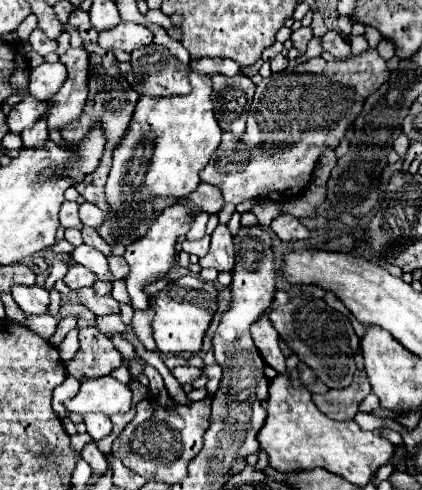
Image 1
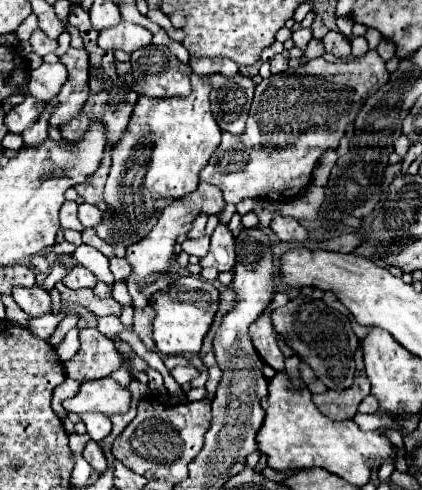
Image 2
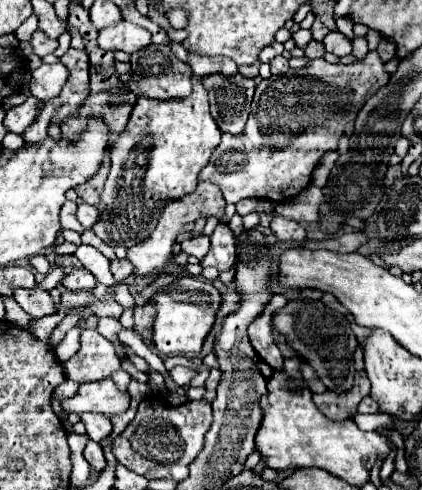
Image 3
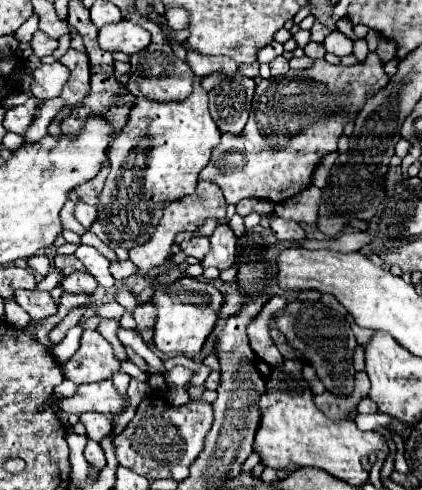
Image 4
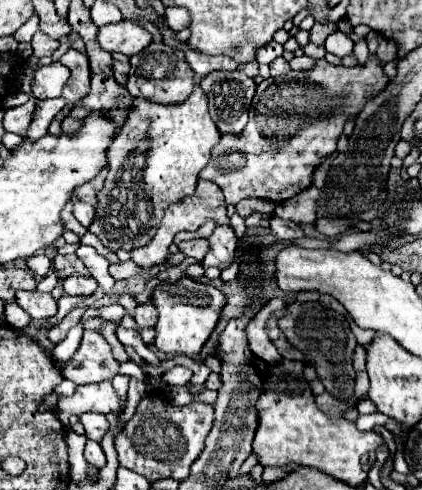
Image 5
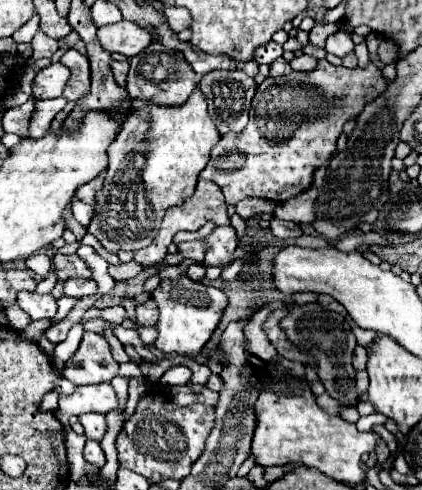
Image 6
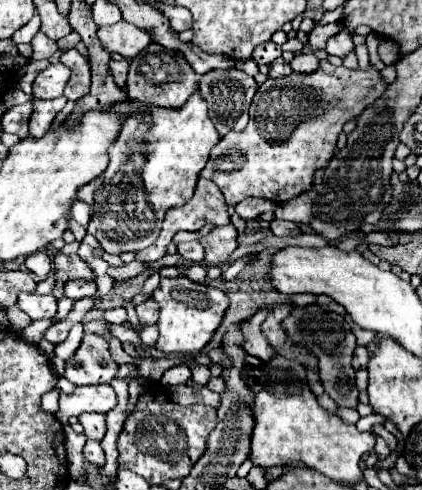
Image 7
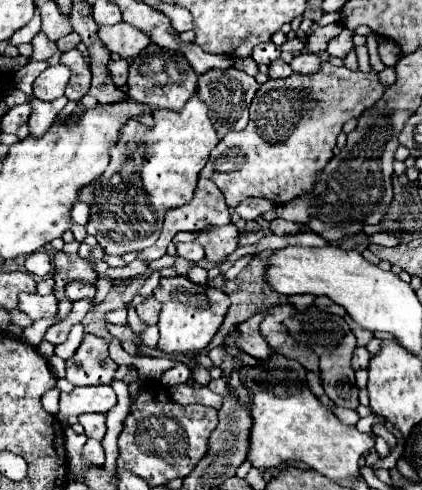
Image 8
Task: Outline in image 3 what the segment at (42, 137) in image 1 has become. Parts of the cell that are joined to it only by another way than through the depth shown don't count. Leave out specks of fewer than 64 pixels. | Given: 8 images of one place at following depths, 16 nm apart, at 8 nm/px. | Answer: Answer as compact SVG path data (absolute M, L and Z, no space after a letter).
M48 100L48 102L44 102L44 108L42 108L42 114L36 118L36 122L30 126L30 128L26 128L26 132L22 134L22 138L24 138L24 142L26 144L40 144L46 136L48 136L48 122L50 122L50 118L52 118L52 112L56 110L60 106L60 100Z

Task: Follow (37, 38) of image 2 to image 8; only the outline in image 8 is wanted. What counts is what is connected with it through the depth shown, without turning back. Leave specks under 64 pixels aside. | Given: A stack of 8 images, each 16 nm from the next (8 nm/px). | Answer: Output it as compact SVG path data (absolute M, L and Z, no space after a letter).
M38 32L34 38L32 38L32 46L34 46L34 54L32 54L32 60L48 60L56 50L56 42L48 40L42 32Z

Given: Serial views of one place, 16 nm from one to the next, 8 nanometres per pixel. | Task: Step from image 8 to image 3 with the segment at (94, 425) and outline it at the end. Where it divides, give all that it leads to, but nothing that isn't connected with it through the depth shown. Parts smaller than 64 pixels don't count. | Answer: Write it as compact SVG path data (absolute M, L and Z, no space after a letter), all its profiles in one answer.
M84 414L80 416L84 426L86 426L86 434L90 436L90 440L100 442L104 440L110 432L112 432L112 422L108 416L100 416L100 414Z

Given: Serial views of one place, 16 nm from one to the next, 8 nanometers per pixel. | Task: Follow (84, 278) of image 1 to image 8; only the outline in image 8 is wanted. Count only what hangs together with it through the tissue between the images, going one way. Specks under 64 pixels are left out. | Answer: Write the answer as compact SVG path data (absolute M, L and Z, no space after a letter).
M68 282L66 284L66 298L68 300L82 300L82 298L94 298L96 296L96 284L90 284L90 282Z

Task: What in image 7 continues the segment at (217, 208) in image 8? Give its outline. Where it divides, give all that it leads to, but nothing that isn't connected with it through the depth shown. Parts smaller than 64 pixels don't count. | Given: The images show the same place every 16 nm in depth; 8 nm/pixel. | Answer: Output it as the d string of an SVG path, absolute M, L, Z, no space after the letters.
M200 178L194 196L192 196L186 204L174 206L174 208L168 208L168 210L166 210L164 222L162 222L162 230L160 230L156 242L154 242L152 246L144 248L144 250L138 250L138 252L136 252L136 260L142 262L144 266L150 266L152 262L156 262L156 260L160 260L160 258L166 256L166 248L168 248L168 244L172 242L172 238L174 238L176 232L180 232L180 230L200 230L206 222L212 222L212 224L216 224L216 226L224 226L224 224L230 224L230 216L228 216L228 206L226 206L226 202L224 202L224 196L222 196L220 188L218 188L212 180Z

